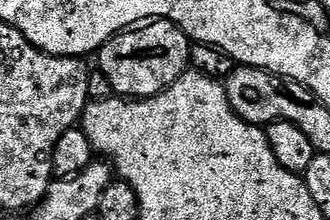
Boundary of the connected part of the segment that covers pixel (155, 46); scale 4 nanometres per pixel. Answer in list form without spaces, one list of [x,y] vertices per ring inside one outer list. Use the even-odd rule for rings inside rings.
[[[152,19],[139,27],[115,33],[98,51],[100,69],[115,96],[125,99],[153,97],[166,91],[183,73],[189,72],[192,46],[190,38],[174,23]]]

